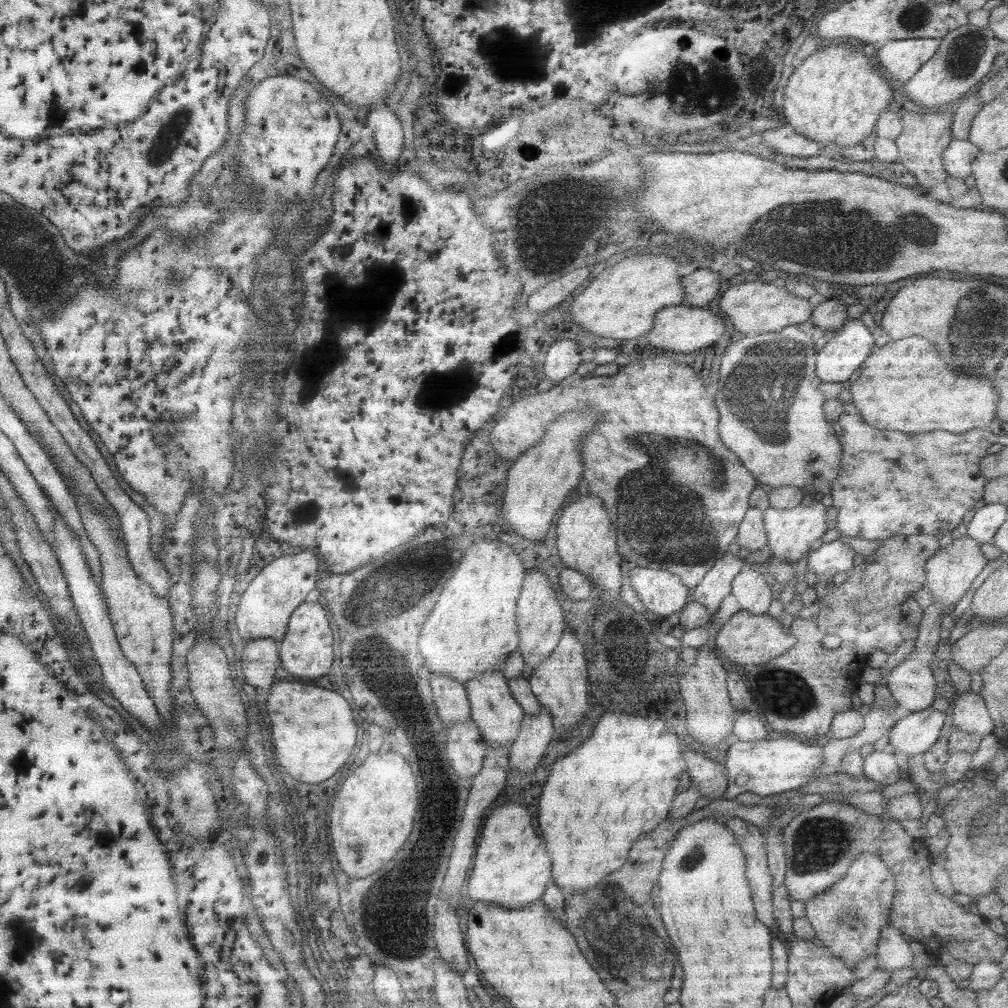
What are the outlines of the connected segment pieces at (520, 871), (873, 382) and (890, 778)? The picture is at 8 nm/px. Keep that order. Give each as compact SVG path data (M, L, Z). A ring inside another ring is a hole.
M509 802L497 806L483 822L479 842L475 844L473 870L469 872L466 885L469 901L517 910L540 900L543 888L549 880L549 856L545 854L543 840L531 826L527 808Z
M917 336L887 342L883 348L880 346L875 352L869 353L861 366L859 378L851 386L849 382L846 383L846 388L851 392L851 402L855 404L855 408L869 426L879 430L899 430L905 434L921 434L931 430L947 430L951 434L962 434L971 428L986 428L994 419L998 402L995 390L987 378L955 374L939 358L935 346Z
M889 749L872 751L863 758L862 774L877 785L891 785L900 779L898 757Z

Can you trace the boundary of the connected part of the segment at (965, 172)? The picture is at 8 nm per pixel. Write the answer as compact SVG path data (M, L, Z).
M951 139L947 147L941 151L941 162L949 177L963 180L971 174L971 161L979 153L968 139Z

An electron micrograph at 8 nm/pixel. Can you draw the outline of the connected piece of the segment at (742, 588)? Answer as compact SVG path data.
M743 566L731 581L731 594L739 600L741 611L749 614L766 614L771 604L771 589L769 589L770 579L761 570L752 570L748 566Z

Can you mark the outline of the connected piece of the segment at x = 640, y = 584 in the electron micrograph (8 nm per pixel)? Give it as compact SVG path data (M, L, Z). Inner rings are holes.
M633 568L629 582L647 614L669 616L680 611L689 601L690 591L679 577L667 570Z

